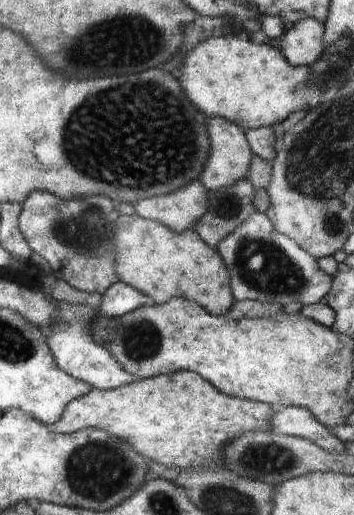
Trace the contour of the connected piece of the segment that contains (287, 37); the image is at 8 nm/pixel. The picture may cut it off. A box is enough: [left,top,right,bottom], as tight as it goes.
[282,18,324,66]

